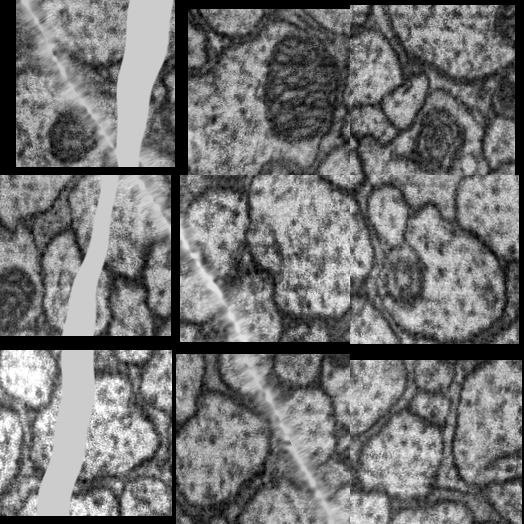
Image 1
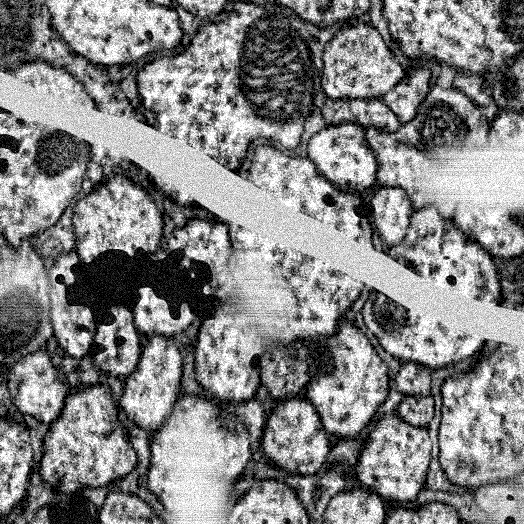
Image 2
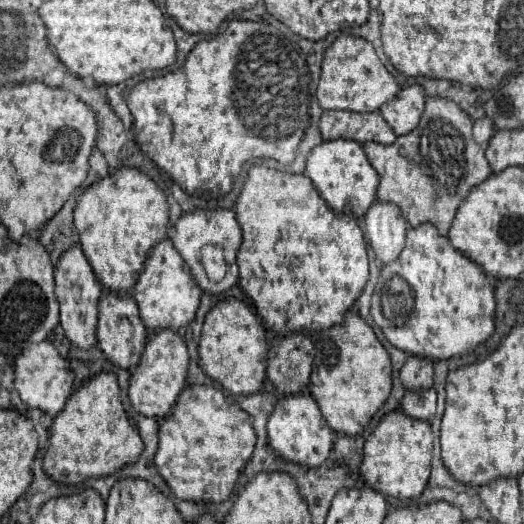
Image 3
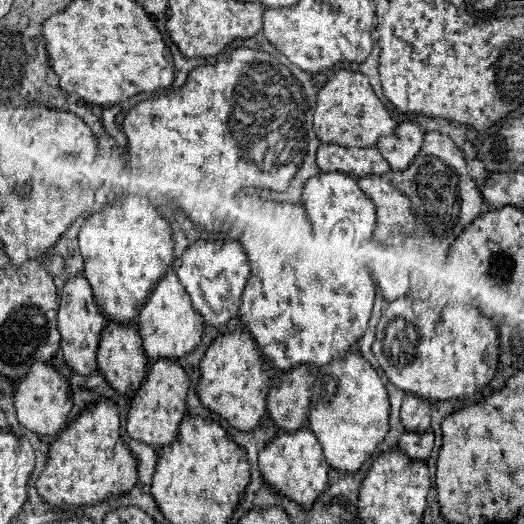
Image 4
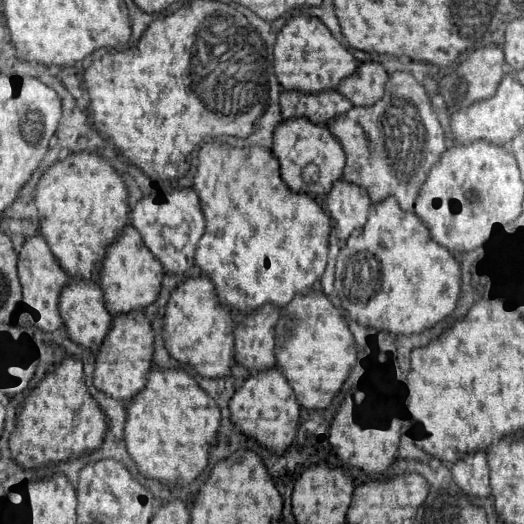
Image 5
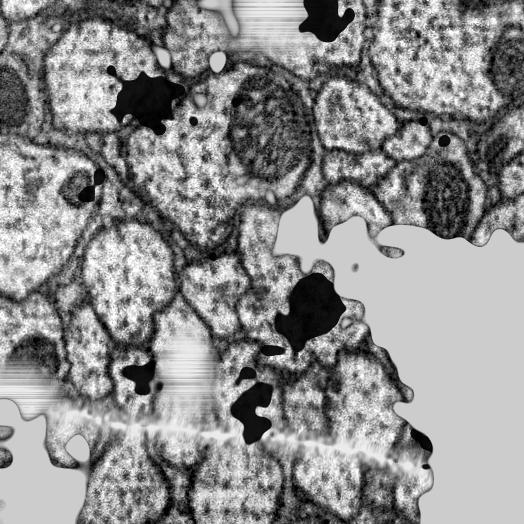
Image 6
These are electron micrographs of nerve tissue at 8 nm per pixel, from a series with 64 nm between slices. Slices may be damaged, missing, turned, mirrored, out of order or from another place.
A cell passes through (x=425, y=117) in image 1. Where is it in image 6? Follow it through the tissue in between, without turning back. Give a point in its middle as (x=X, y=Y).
(x=436, y=205)

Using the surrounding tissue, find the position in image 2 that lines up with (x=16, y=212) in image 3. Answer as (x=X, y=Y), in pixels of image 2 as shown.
(x=13, y=220)

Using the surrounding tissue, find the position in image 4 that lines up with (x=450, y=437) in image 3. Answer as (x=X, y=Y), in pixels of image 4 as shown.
(x=446, y=476)

